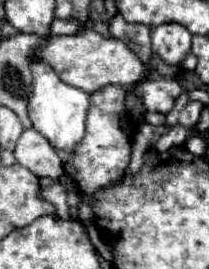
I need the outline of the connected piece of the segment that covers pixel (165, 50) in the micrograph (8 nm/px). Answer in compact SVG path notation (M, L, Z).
M164 23L152 29L152 51L170 65L178 65L190 53L190 41L192 33L178 23Z

